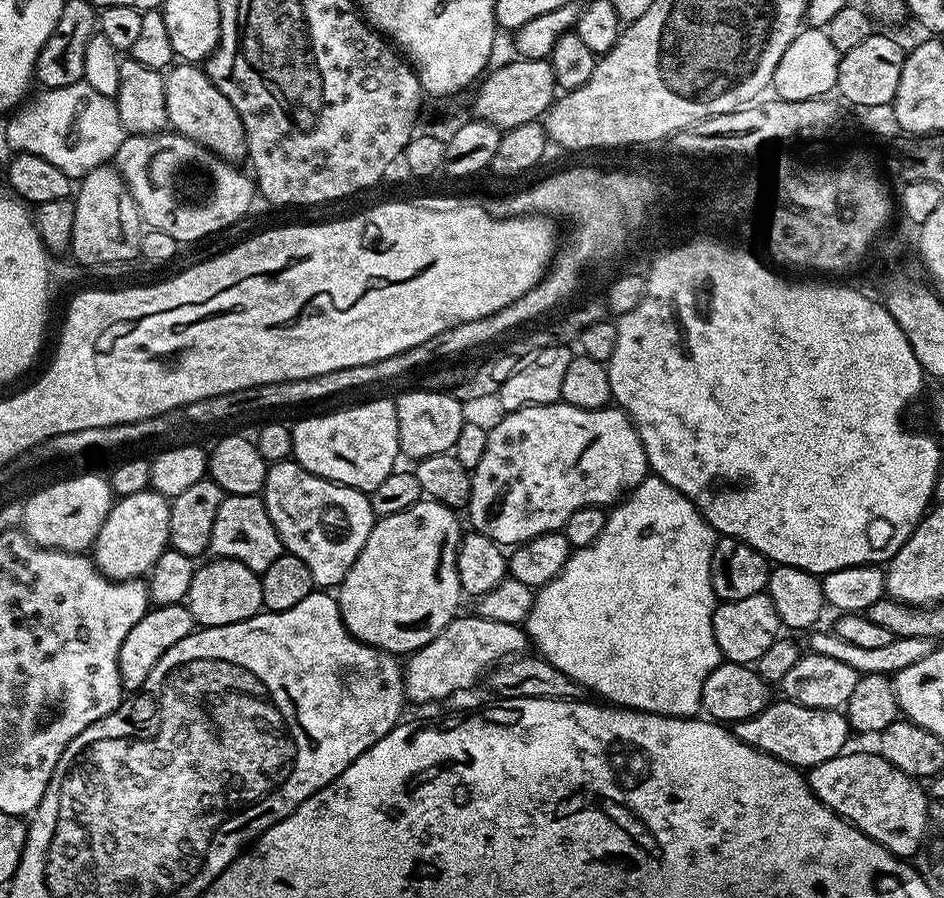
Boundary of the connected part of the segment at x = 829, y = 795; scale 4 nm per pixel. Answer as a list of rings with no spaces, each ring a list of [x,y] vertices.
[[[845,751],[839,756],[830,758],[830,762],[822,762],[814,766],[807,773],[808,785],[812,792],[830,810],[834,810],[843,820],[862,830],[871,840],[876,841],[894,856],[901,858],[915,857],[917,848],[920,847],[926,836],[928,827],[928,793],[920,789],[921,781],[914,776],[907,776],[898,766],[886,762],[879,751],[852,752]]]

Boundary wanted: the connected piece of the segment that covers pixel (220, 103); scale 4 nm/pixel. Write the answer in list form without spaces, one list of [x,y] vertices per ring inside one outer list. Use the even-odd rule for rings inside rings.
[[[180,62],[167,69],[164,76],[165,110],[171,131],[198,142],[215,156],[222,156],[229,162],[236,162],[245,155],[244,123],[230,106],[230,98],[210,82],[207,71],[192,62]]]

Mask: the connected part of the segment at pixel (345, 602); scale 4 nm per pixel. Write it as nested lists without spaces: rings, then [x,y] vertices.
[[[422,498],[417,504],[410,506],[410,510],[406,510],[402,514],[390,514],[389,516],[379,517],[373,523],[370,530],[370,538],[366,538],[366,546],[362,546],[362,550],[358,554],[354,566],[350,566],[346,578],[338,586],[338,603],[340,613],[342,614],[342,622],[354,639],[361,640],[362,643],[368,644],[372,648],[379,648],[381,652],[391,652],[393,654],[404,652],[403,654],[411,654],[418,651],[422,646],[426,646],[426,642],[430,642],[438,634],[442,634],[444,627],[451,620],[456,619],[458,613],[461,611],[460,598],[462,599],[458,566],[456,565],[456,548],[460,544],[462,527],[460,528],[460,520],[456,516],[459,515],[453,509],[447,508],[445,504],[439,504],[437,500]]]

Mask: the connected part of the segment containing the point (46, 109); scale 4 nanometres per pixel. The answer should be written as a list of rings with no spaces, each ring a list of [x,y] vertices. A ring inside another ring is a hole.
[[[52,90],[41,91],[41,96],[33,95],[19,105],[7,117],[8,125],[4,128],[11,151],[38,154],[38,158],[46,158],[50,166],[58,166],[58,170],[73,178],[82,178],[90,170],[107,165],[115,157],[118,146],[122,146],[126,131],[113,97],[91,90],[85,93],[81,108],[56,104],[57,93]]]

